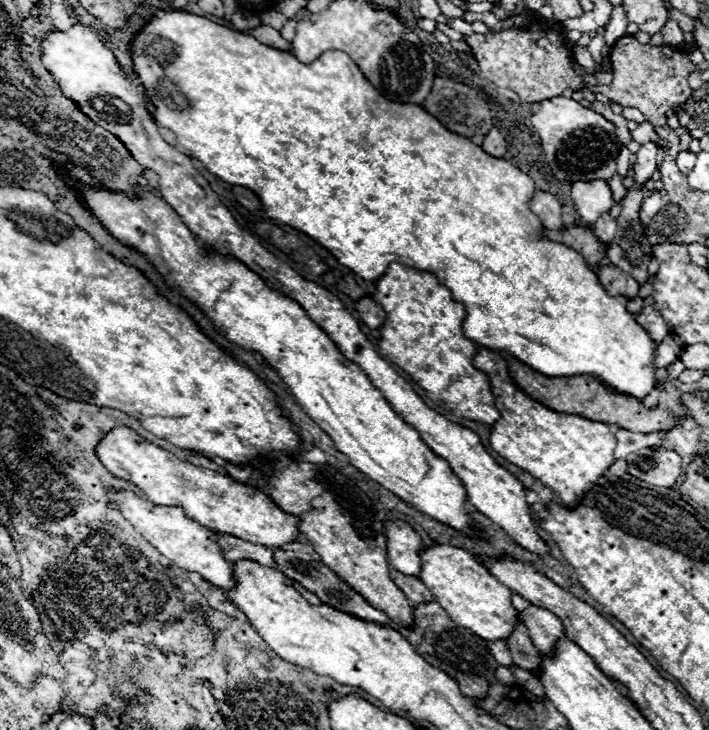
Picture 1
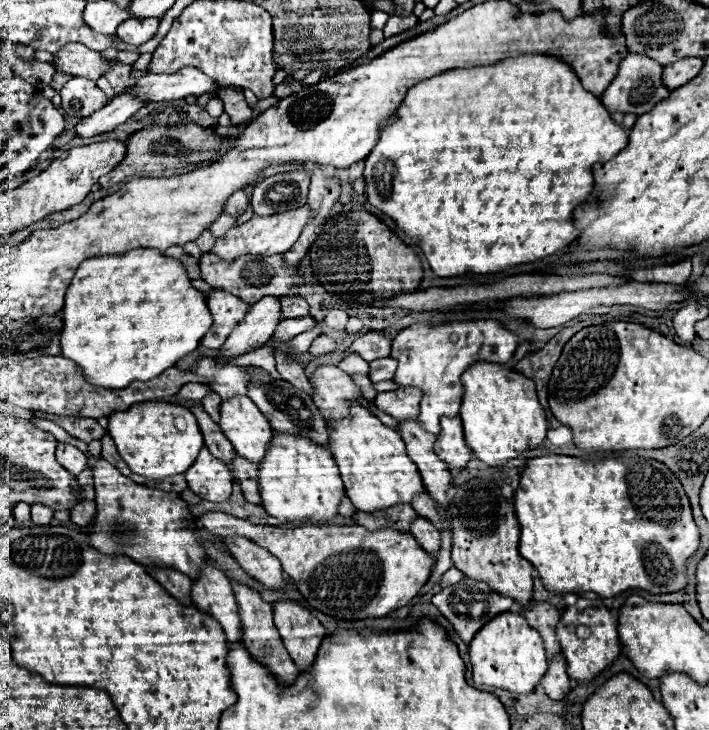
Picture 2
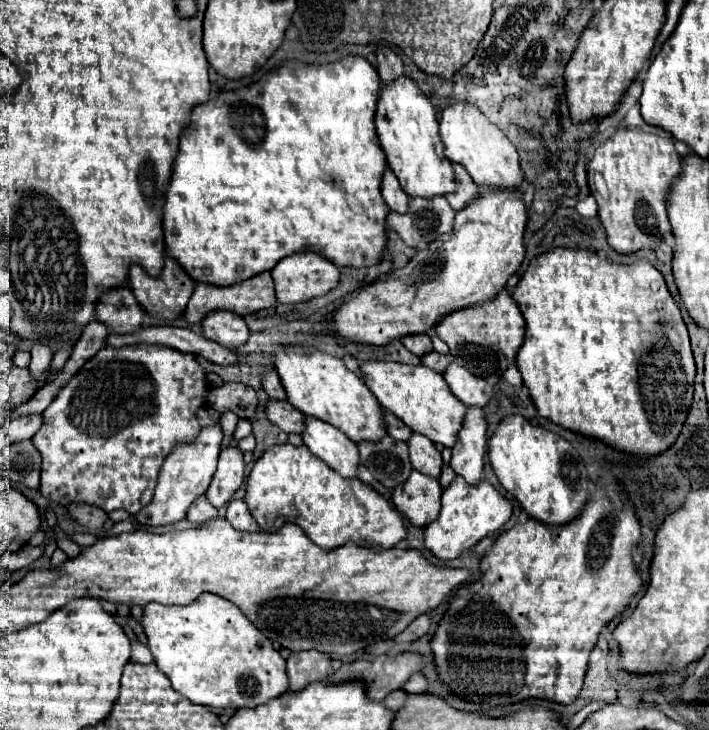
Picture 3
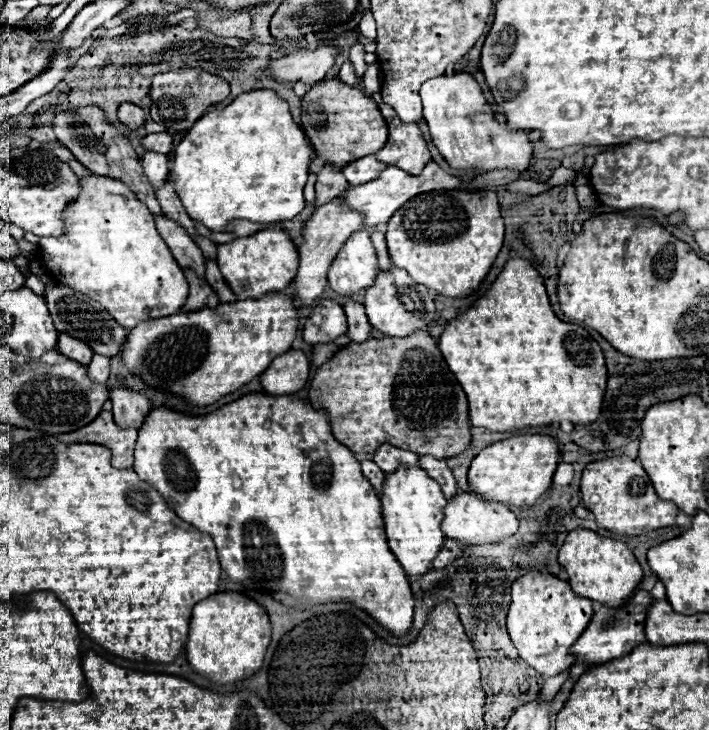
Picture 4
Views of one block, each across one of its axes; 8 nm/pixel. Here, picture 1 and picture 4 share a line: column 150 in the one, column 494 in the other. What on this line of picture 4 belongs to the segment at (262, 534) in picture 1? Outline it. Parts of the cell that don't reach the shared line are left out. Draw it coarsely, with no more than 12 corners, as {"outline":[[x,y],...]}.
{"outline":[[524,434],[490,444],[470,492],[534,506],[552,486],[558,444]]}

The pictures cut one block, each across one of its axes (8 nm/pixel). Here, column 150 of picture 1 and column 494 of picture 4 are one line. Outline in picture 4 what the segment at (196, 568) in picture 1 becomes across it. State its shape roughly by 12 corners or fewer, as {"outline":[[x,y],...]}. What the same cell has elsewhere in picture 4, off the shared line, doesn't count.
{"outline":[[472,492],[448,500],[442,532],[462,546],[518,532],[504,504]]}

